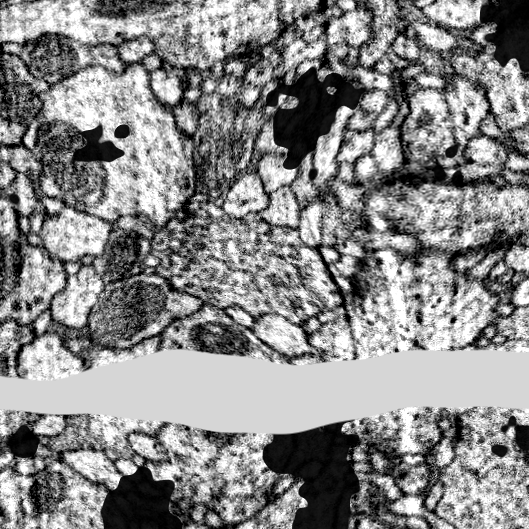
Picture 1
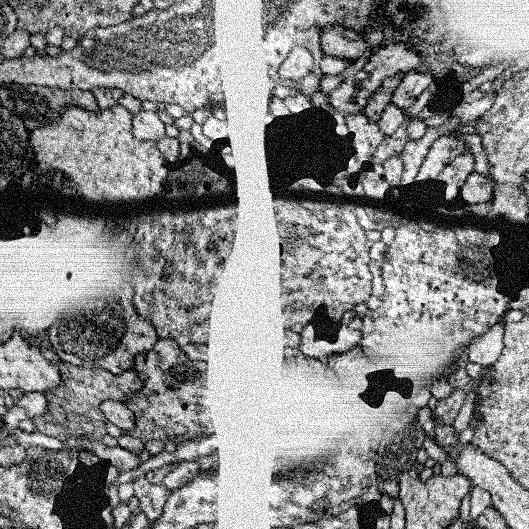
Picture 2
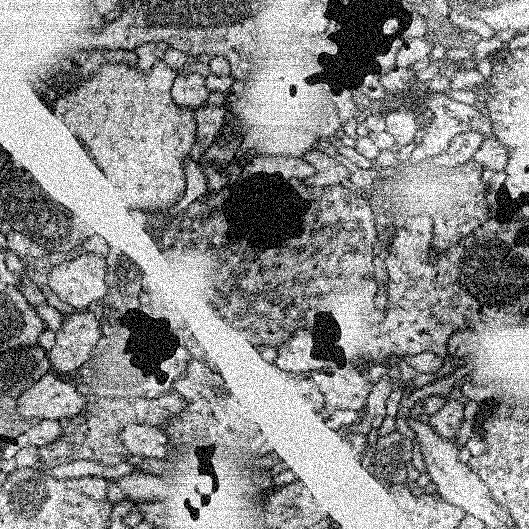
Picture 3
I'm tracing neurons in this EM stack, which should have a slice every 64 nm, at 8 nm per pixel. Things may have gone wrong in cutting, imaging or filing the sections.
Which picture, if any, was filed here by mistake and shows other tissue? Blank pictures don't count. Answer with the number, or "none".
none

